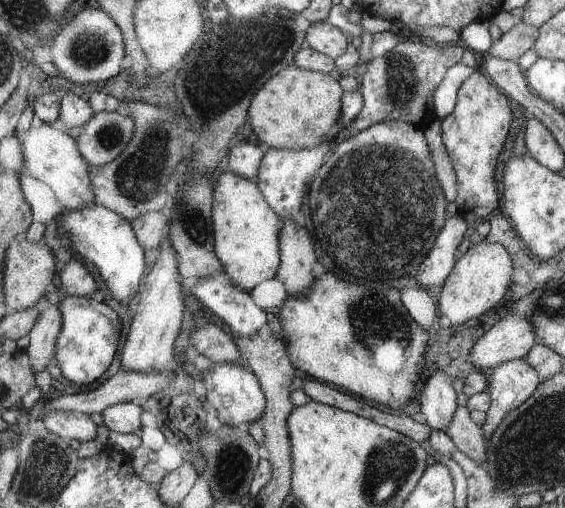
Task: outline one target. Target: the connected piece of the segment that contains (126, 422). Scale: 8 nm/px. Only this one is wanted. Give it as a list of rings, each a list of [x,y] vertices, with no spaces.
[[[119,403],[102,412],[104,424],[109,430],[120,433],[136,433],[139,434],[141,428],[141,414],[144,408],[137,404]]]

